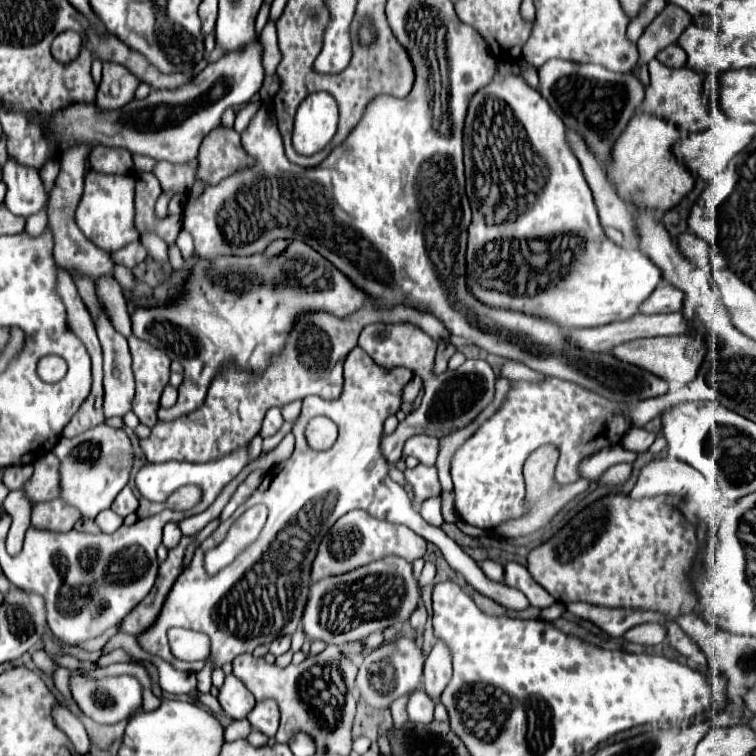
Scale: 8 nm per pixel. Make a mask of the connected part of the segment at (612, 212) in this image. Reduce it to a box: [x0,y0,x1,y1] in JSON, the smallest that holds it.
[566,129,638,249]

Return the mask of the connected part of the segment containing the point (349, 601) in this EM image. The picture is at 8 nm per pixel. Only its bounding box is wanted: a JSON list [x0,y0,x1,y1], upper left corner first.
[302,557,420,645]

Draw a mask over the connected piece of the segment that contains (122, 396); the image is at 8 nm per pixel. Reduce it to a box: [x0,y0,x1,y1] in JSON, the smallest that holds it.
[96,311,134,417]

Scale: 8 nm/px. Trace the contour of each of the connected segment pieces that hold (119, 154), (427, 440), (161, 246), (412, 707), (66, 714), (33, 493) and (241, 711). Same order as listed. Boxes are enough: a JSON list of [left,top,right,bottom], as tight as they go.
[[88,145,133,175],[404,435,440,465],[140,233,168,261],[408,689,434,723],[52,703,90,755],[24,453,60,503],[218,675,256,719]]

